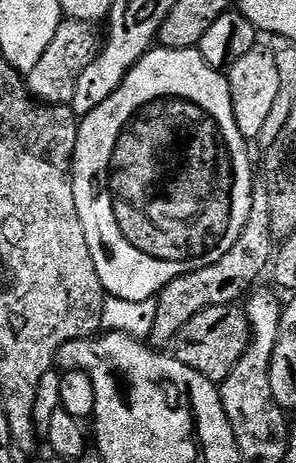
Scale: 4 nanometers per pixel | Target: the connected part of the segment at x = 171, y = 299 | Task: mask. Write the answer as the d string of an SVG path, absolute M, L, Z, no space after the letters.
M259 187L253 194L249 219L245 223L237 243L233 243L233 247L229 247L229 252L221 255L221 259L217 259L217 263L209 263L209 267L201 267L197 271L173 279L157 294L157 315L149 338L150 344L155 347L170 346L174 342L177 331L181 331L181 327L185 327L185 323L189 323L189 319L193 319L193 315L205 311L205 307L230 305L238 302L240 300L238 297L242 298L256 284L254 281L262 275L263 268L266 265L268 268L272 261L273 238L269 219L269 195L266 188Z

